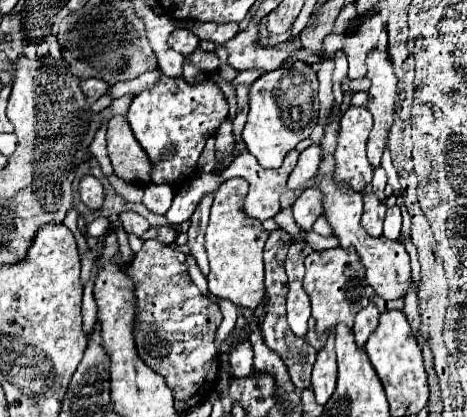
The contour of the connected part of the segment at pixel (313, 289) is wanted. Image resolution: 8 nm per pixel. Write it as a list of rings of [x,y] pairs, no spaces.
[[[353,247],[313,251],[305,259],[305,269],[307,273],[303,279],[303,289],[311,297],[313,317],[317,321],[317,335],[323,335],[325,331],[335,329],[339,323],[353,327],[355,315],[363,307],[367,307],[367,303],[375,297],[373,287],[365,279],[365,267],[361,265],[361,259]]]

